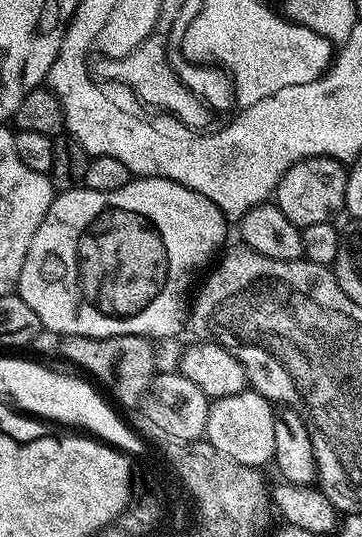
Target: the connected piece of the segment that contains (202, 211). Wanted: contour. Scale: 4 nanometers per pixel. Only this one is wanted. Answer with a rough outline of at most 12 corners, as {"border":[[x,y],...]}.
{"border":[[199,191],[54,196],[16,294],[42,329],[173,339],[226,244]]}

